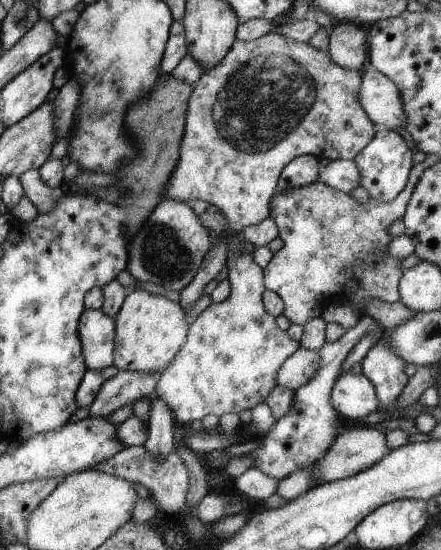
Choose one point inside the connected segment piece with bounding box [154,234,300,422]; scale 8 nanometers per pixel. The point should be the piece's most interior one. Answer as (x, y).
(228, 361)

